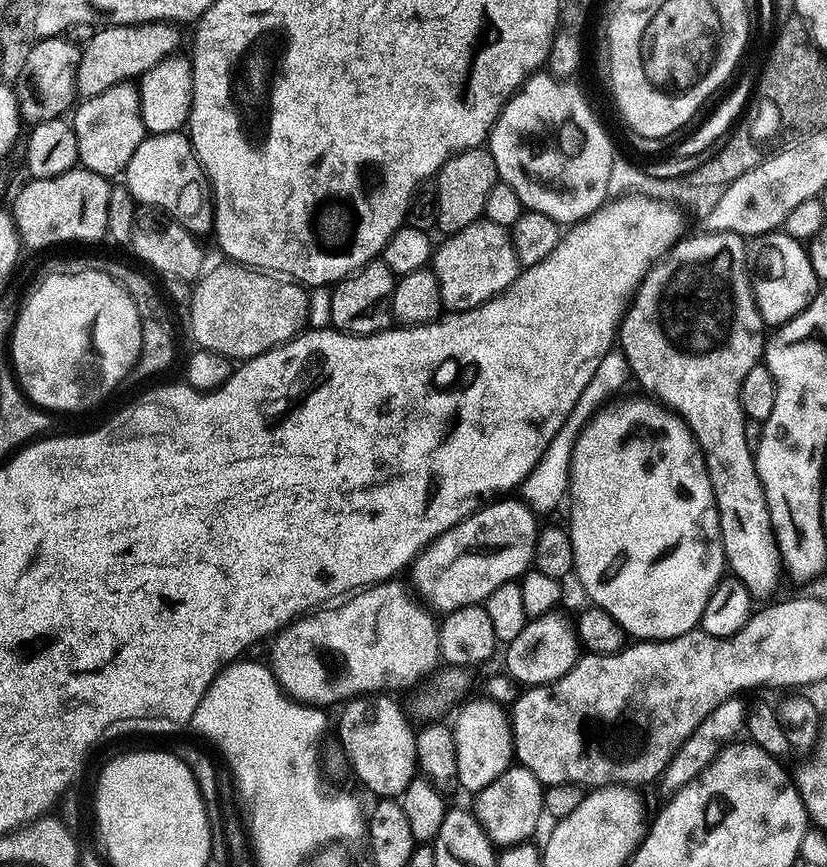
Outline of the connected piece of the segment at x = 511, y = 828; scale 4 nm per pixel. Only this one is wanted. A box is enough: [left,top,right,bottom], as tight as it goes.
[474,766,544,846]

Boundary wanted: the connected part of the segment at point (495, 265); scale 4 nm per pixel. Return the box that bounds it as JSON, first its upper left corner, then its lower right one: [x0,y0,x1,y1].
[430,219,522,313]

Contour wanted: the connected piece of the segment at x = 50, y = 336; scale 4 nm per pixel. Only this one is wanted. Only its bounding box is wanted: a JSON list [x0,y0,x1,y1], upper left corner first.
[10,272,142,413]

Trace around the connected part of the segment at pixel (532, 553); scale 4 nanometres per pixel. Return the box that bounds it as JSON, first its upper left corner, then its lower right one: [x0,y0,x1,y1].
[410,498,538,614]

